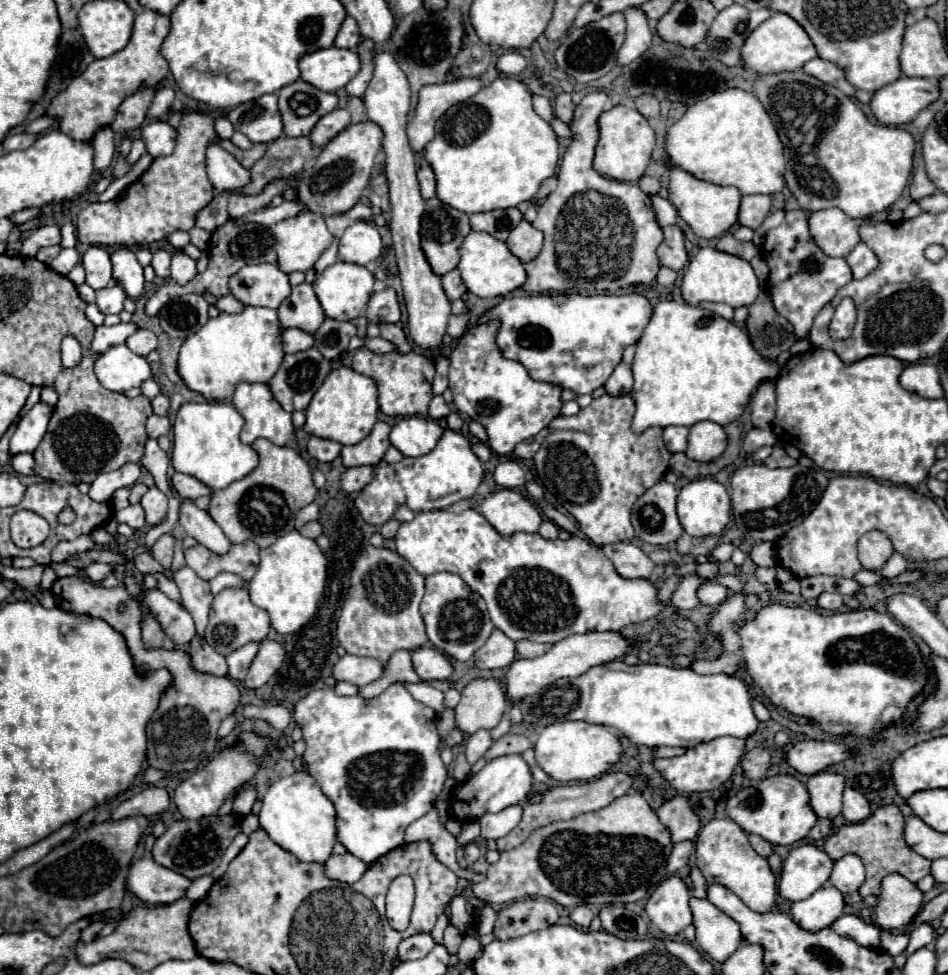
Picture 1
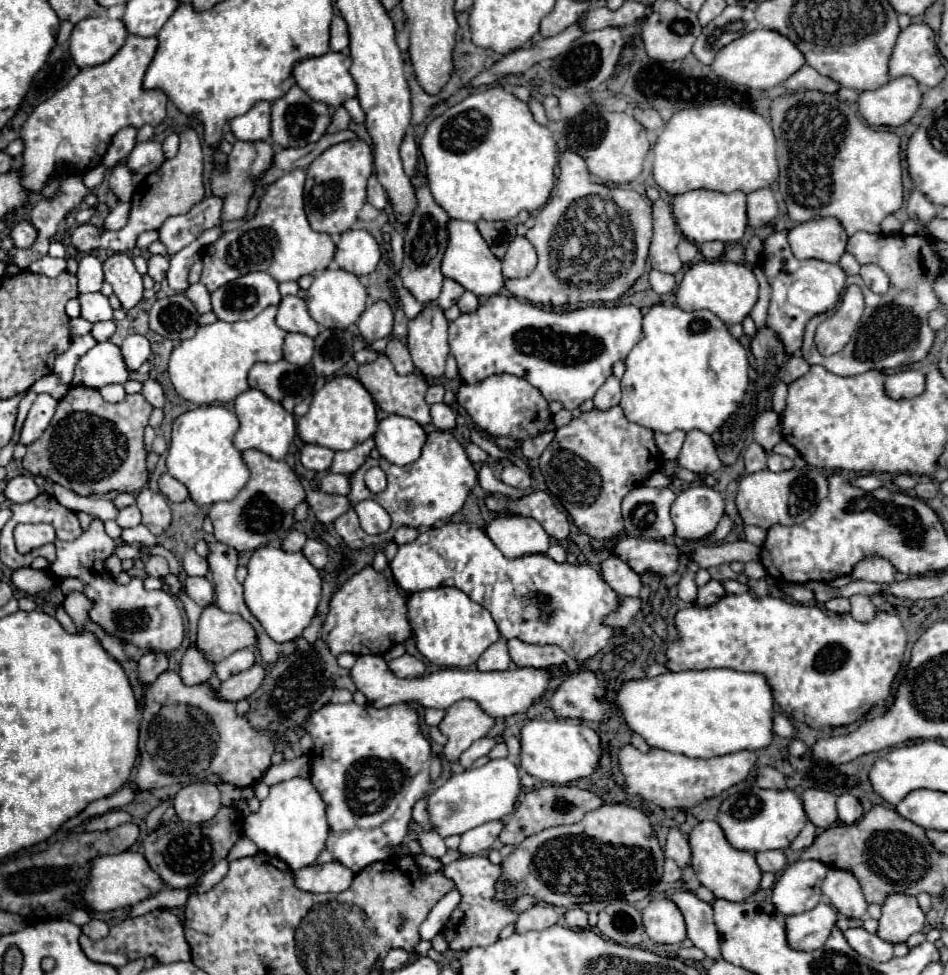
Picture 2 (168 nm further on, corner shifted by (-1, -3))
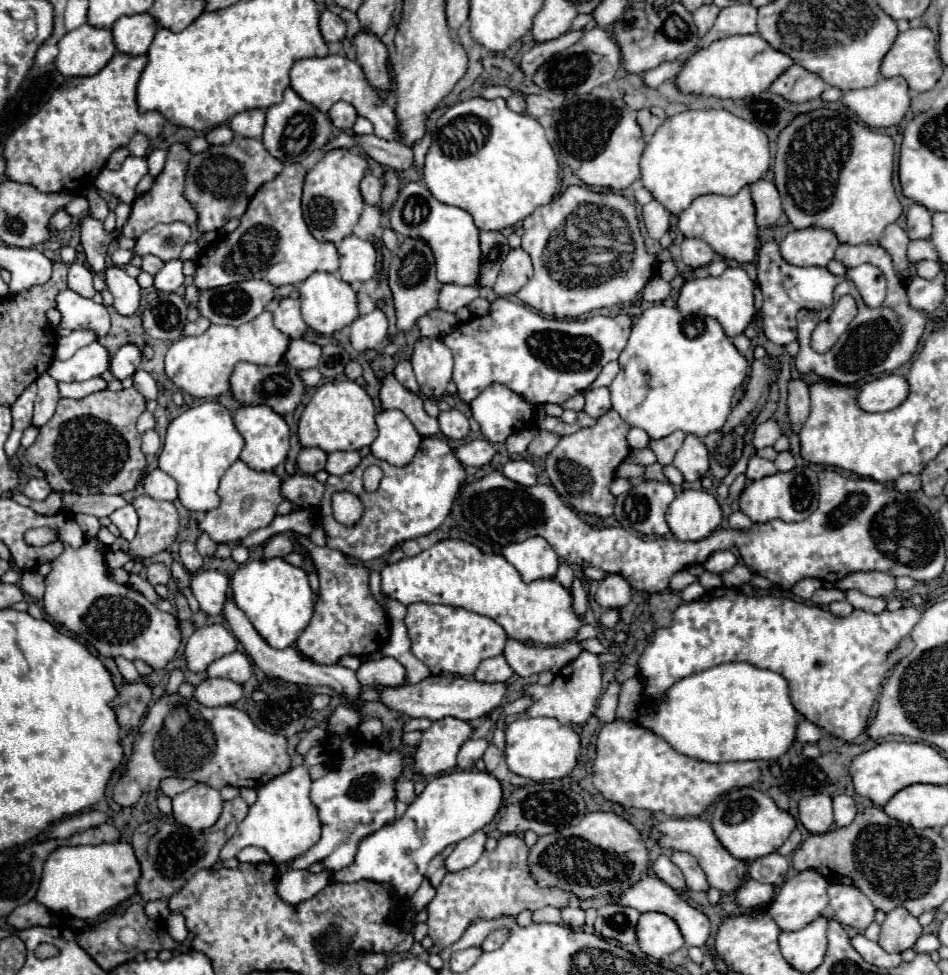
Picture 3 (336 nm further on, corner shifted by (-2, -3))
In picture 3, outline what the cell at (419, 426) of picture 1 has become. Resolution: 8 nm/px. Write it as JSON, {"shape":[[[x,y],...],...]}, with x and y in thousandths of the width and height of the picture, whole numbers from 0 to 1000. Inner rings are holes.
{"shape":[[[402,422],[398,426],[398,440],[400,446],[391,454],[391,465],[398,471],[417,479],[427,479],[436,473],[446,448],[440,444],[436,434],[431,434],[427,424]]]}

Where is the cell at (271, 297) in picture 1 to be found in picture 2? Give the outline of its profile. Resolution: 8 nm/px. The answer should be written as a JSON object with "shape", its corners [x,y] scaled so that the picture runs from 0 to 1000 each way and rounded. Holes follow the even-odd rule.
{"shape":[[[262,280],[255,282],[253,286],[228,296],[224,301],[224,319],[232,329],[238,331],[249,331],[257,327],[270,325],[274,319],[278,319],[283,313],[293,313],[295,311],[295,301],[293,301],[293,290],[283,282],[283,280]]]}

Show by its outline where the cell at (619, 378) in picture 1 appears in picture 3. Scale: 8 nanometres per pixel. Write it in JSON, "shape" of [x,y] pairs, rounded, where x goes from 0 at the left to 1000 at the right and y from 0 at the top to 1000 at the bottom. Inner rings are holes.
{"shape":[[[630,397],[617,403],[617,424],[626,430],[632,430],[645,419],[642,397]]]}

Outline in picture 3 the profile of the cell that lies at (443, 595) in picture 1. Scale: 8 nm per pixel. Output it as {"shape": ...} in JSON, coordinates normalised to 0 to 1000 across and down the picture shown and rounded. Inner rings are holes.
{"shape":[[[434,618],[429,623],[427,641],[431,645],[436,672],[446,678],[457,692],[472,688],[484,694],[497,694],[509,676],[528,672],[535,657],[535,651],[526,639],[478,621]]]}

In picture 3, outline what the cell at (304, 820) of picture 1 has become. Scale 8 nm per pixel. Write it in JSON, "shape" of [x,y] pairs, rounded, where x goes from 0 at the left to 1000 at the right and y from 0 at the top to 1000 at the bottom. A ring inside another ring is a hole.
{"shape":[[[340,764],[329,766],[321,776],[321,782],[315,787],[307,787],[303,793],[286,799],[277,807],[271,809],[271,822],[263,828],[261,838],[252,844],[250,854],[237,865],[233,871],[231,881],[239,883],[248,879],[250,873],[256,869],[273,869],[284,875],[286,883],[296,887],[296,885],[307,885],[309,881],[322,877],[336,861],[339,861],[339,842],[336,842],[336,832],[330,826],[326,817],[328,809],[328,799],[326,799],[326,787],[344,783],[346,773]]]}

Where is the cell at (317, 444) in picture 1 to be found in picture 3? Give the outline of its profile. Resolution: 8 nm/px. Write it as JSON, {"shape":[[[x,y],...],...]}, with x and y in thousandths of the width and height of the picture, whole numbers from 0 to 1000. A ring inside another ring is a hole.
{"shape":[[[320,458],[313,469],[313,479],[322,487],[332,487],[334,483],[343,481],[343,475],[345,475],[345,465],[336,458]]]}

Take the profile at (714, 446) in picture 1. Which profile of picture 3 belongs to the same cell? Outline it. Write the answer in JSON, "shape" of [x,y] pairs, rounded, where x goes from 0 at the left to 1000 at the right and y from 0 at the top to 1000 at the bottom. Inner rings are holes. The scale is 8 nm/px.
{"shape":[[[725,446],[710,471],[710,479],[714,479],[727,495],[739,491],[748,483],[748,463],[744,454],[733,446]]]}

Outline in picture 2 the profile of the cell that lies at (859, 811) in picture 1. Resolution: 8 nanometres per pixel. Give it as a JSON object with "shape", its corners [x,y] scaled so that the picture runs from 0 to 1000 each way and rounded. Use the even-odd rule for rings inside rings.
{"shape":[[[890,813],[890,815],[884,817],[882,830],[884,830],[884,840],[886,840],[888,844],[892,844],[892,846],[903,844],[903,842],[911,836],[907,822],[905,822],[901,815],[897,815],[897,813]]]}

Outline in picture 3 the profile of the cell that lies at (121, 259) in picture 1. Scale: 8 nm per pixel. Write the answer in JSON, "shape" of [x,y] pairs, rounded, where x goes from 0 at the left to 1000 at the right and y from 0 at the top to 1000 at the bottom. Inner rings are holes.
{"shape":[[[123,272],[111,276],[111,286],[119,303],[119,315],[123,317],[123,321],[138,325],[147,317],[147,307],[149,307],[149,294],[145,286],[136,284],[134,278]]]}

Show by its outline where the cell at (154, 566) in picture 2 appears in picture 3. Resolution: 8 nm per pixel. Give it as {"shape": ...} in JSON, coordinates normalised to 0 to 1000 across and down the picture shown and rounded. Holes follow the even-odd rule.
{"shape":[[[159,577],[155,579],[155,594],[159,600],[168,600],[168,598],[176,600],[180,594],[180,586],[172,577]]]}

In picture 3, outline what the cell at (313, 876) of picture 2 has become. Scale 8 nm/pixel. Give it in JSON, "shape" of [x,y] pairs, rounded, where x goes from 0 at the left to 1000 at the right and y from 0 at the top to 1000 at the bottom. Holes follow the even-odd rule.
{"shape":[[[303,891],[294,899],[292,916],[301,926],[313,928],[318,924],[328,922],[336,914],[341,914],[347,906],[351,906],[351,895],[349,893],[328,895],[324,891]]]}

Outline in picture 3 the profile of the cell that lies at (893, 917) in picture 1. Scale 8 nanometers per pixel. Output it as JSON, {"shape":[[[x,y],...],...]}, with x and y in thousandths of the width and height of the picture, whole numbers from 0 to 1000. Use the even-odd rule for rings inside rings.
{"shape":[[[944,930],[936,936],[936,943],[929,949],[927,969],[938,977],[950,977],[965,969],[974,951],[967,941],[959,938],[955,930]]]}

